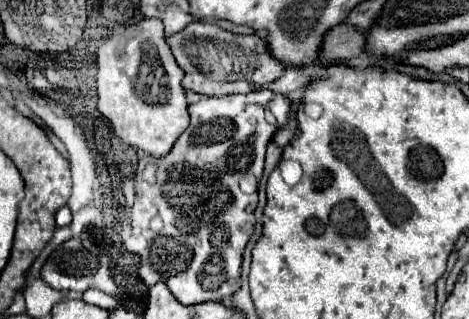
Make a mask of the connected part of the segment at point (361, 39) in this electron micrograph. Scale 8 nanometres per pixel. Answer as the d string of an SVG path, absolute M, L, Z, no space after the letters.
M336 25L322 45L322 59L344 61L352 67L368 67L370 57L366 53L366 37L362 29L354 25Z

